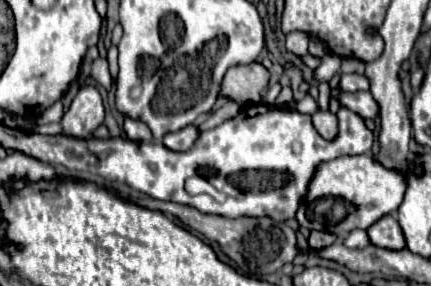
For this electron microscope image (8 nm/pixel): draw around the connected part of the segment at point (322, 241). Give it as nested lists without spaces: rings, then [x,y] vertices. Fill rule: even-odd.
[[[312,232],[310,238],[308,238],[308,244],[310,244],[312,250],[322,250],[322,248],[328,248],[334,240],[336,240],[334,234],[328,234],[328,232]]]

